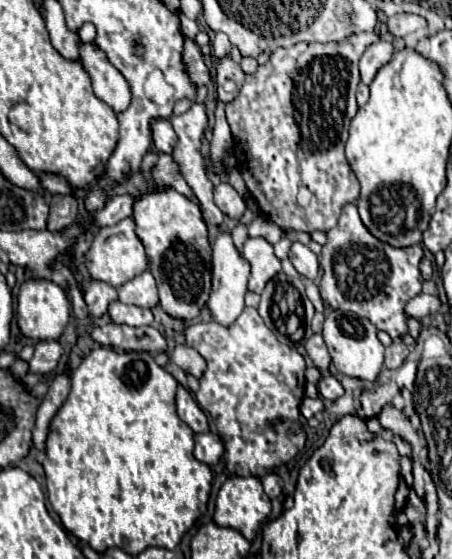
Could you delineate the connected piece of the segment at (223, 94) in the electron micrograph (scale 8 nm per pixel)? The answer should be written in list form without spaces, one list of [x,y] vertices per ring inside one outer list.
[[[230,56],[220,58],[216,70],[218,70],[218,74],[216,74],[218,98],[224,100],[224,102],[230,102],[230,98],[236,98],[238,90],[242,88],[244,72],[242,72],[242,68]]]

